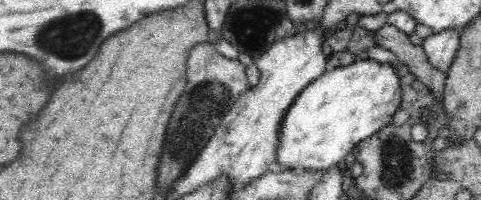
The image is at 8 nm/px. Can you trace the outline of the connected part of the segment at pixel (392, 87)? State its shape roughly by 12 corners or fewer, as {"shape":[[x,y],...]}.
{"shape":[[391,63],[326,70],[285,111],[274,168],[331,168],[389,124]]}

